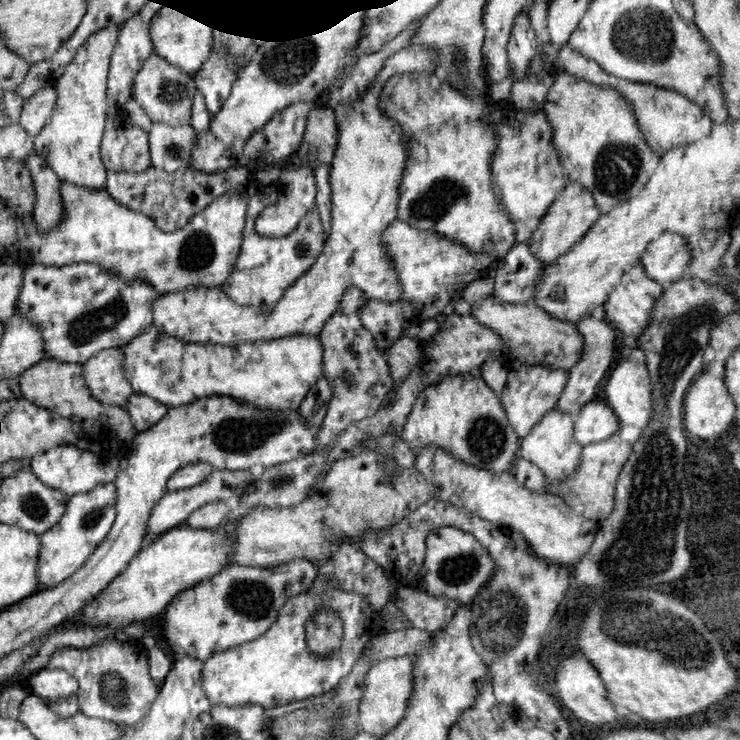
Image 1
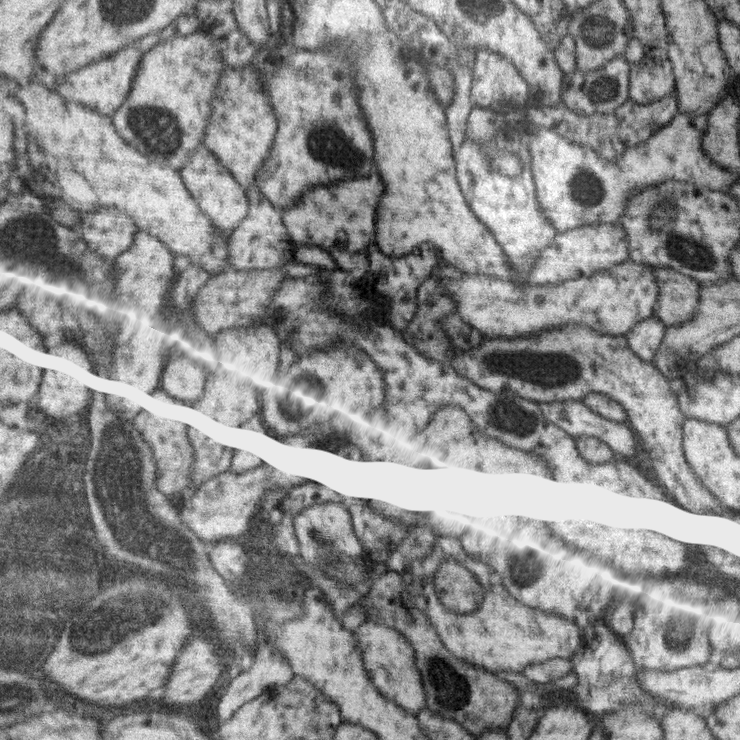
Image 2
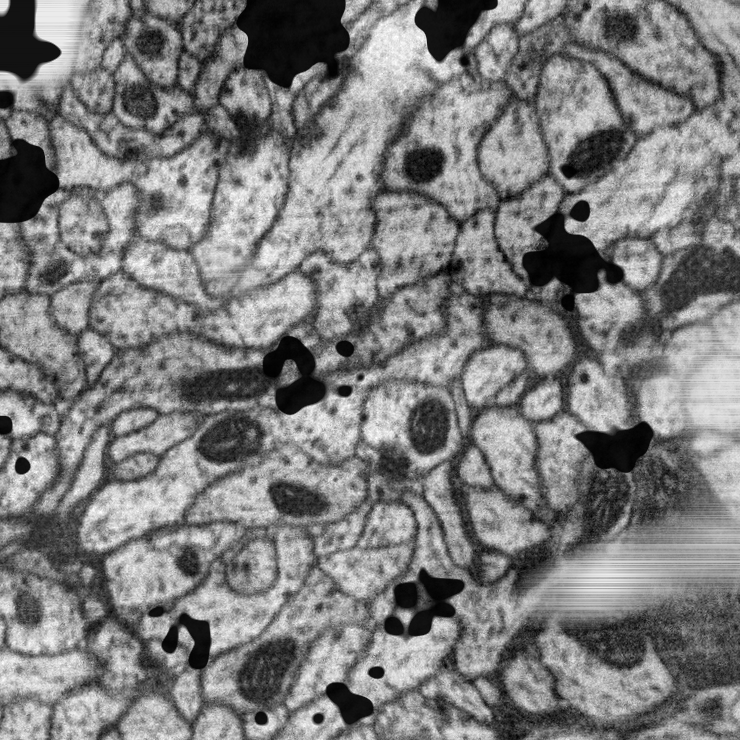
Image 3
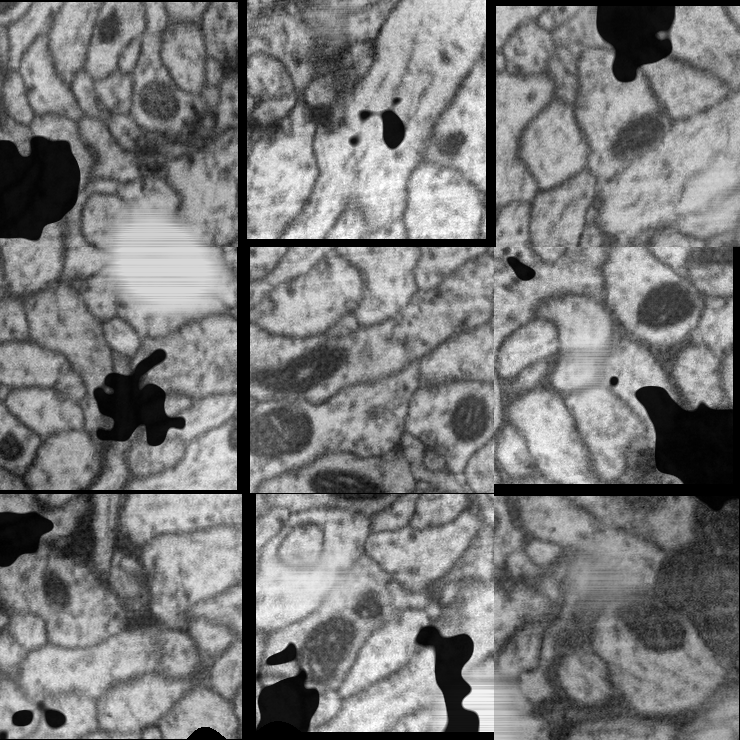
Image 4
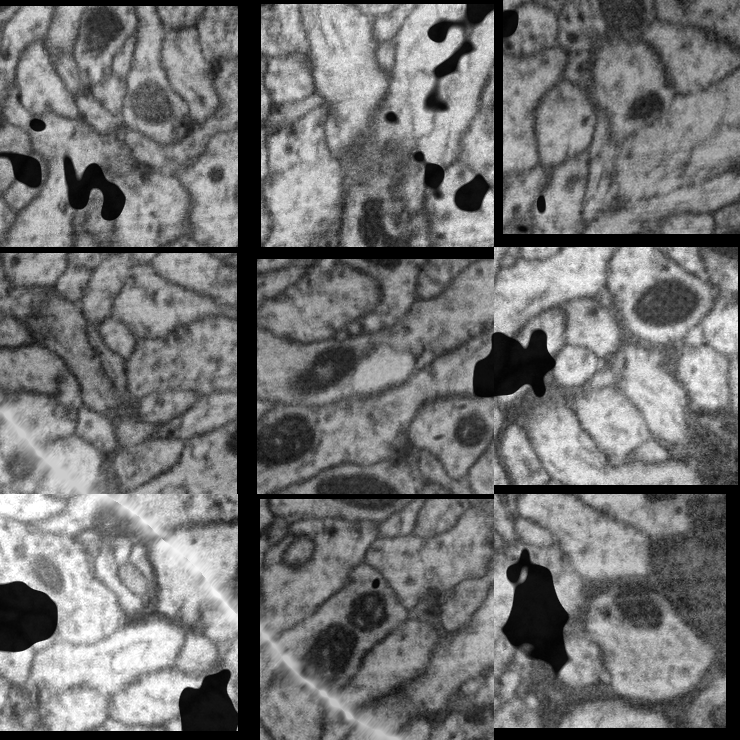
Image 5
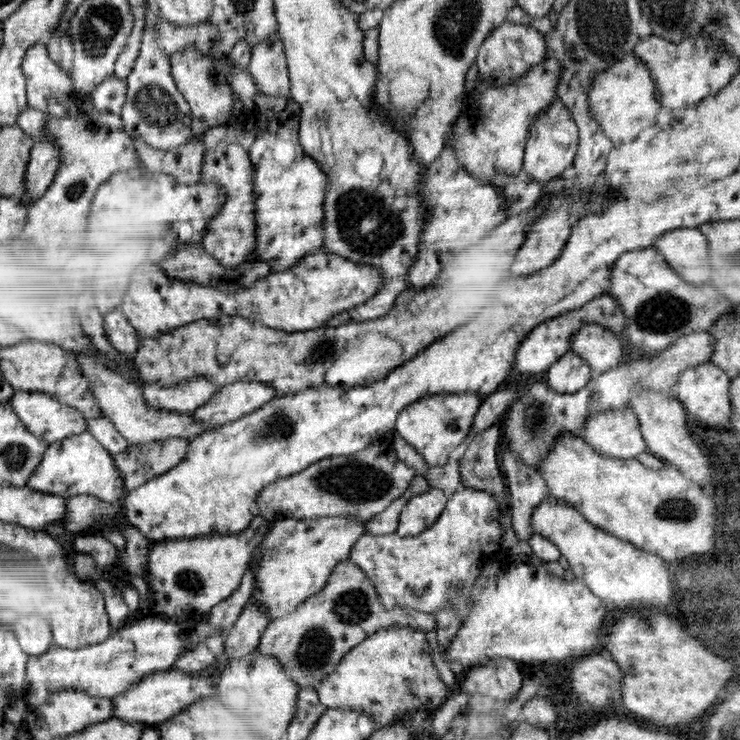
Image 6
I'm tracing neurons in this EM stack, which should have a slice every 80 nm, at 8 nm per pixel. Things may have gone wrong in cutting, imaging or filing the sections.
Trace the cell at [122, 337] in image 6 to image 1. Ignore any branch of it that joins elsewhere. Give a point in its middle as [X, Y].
[145, 411]

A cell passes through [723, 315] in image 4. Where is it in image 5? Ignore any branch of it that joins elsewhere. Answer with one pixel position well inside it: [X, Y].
[730, 327]

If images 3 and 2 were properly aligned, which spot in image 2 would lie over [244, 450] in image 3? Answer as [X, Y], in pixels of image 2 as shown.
[492, 428]

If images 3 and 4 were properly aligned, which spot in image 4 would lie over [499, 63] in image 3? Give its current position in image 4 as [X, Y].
[528, 55]

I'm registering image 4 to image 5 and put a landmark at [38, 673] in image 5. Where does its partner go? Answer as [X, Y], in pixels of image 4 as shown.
[35, 676]

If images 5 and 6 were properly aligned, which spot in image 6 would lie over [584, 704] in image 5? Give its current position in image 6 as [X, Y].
[591, 719]

